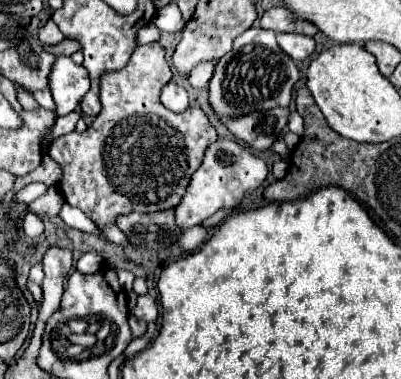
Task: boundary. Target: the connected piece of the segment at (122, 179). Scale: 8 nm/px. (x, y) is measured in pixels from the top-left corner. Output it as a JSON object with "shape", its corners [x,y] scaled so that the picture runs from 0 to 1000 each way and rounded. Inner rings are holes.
{"shape":[[[401,113],[347,119],[327,161],[297,182],[252,198],[252,277],[257,293],[207,351],[172,351],[132,372],[122,388],[122,414],[137,420],[157,451],[147,478],[147,504],[162,530],[197,546],[242,594],[287,594],[292,567],[307,562],[382,562],[441,546],[456,520],[481,451],[491,451],[516,377],[526,377],[541,351],[521,309],[501,288],[471,282],[456,298],[431,298],[397,266],[404,232],[429,206],[426,177],[411,161],[411,129]]]}

